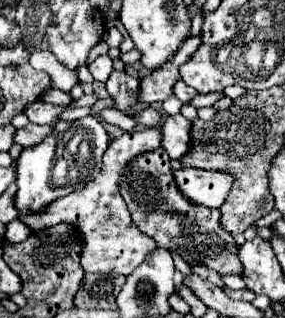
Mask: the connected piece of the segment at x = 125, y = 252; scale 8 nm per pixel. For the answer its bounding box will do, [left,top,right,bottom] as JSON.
[24,129,162,275]

